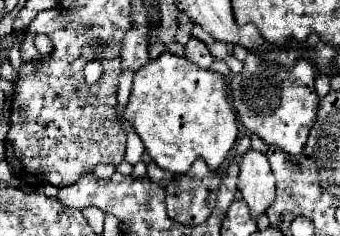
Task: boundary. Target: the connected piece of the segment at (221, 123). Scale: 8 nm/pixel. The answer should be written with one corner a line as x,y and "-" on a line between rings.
162,53
158,59
152,59
144,69
134,75
132,93
124,117
132,123
132,127
144,141
144,147
150,153
152,161
170,173
186,173
198,157
206,161
210,171
218,171
238,137
236,113
228,103
224,77
208,69
196,69
192,61
172,53

